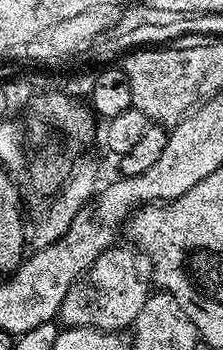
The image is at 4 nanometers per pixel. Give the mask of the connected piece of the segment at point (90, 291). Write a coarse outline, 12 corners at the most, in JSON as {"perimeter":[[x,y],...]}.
{"perimeter":[[114,247],[61,304],[62,326],[132,326],[151,296],[144,253]]}

